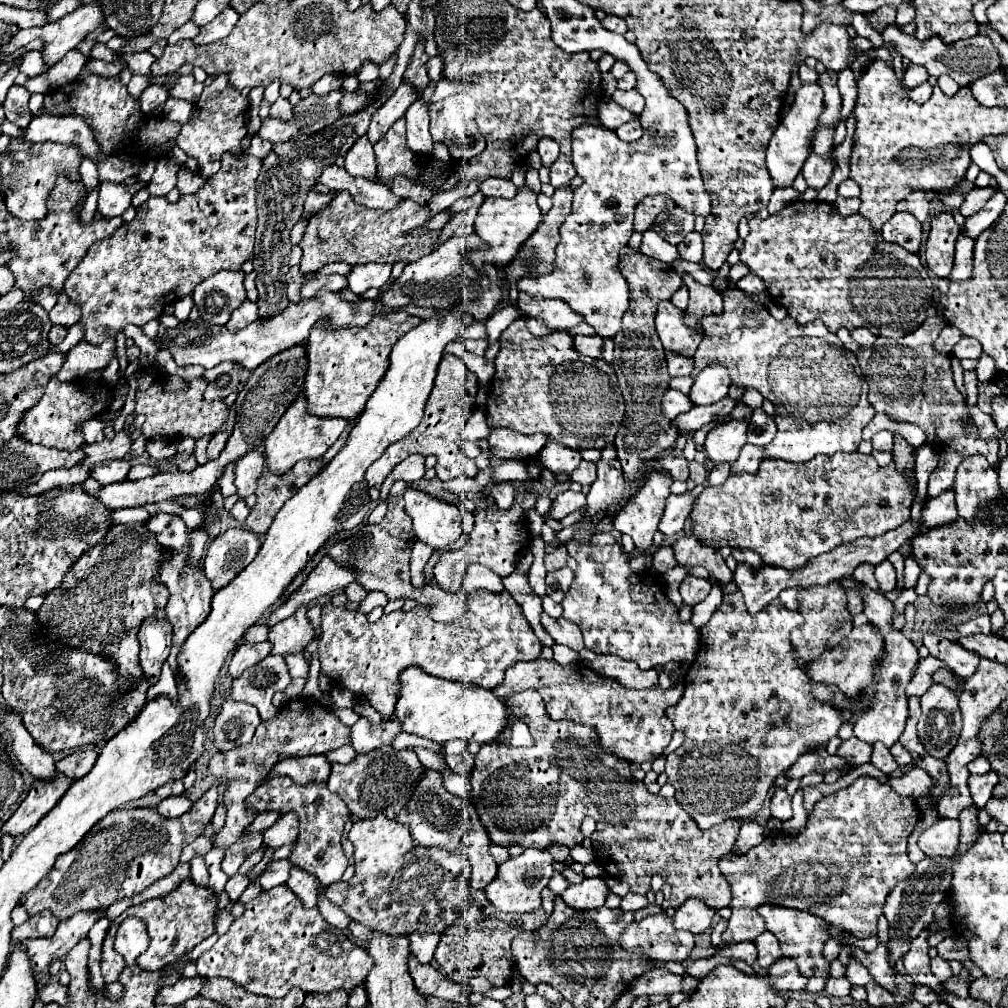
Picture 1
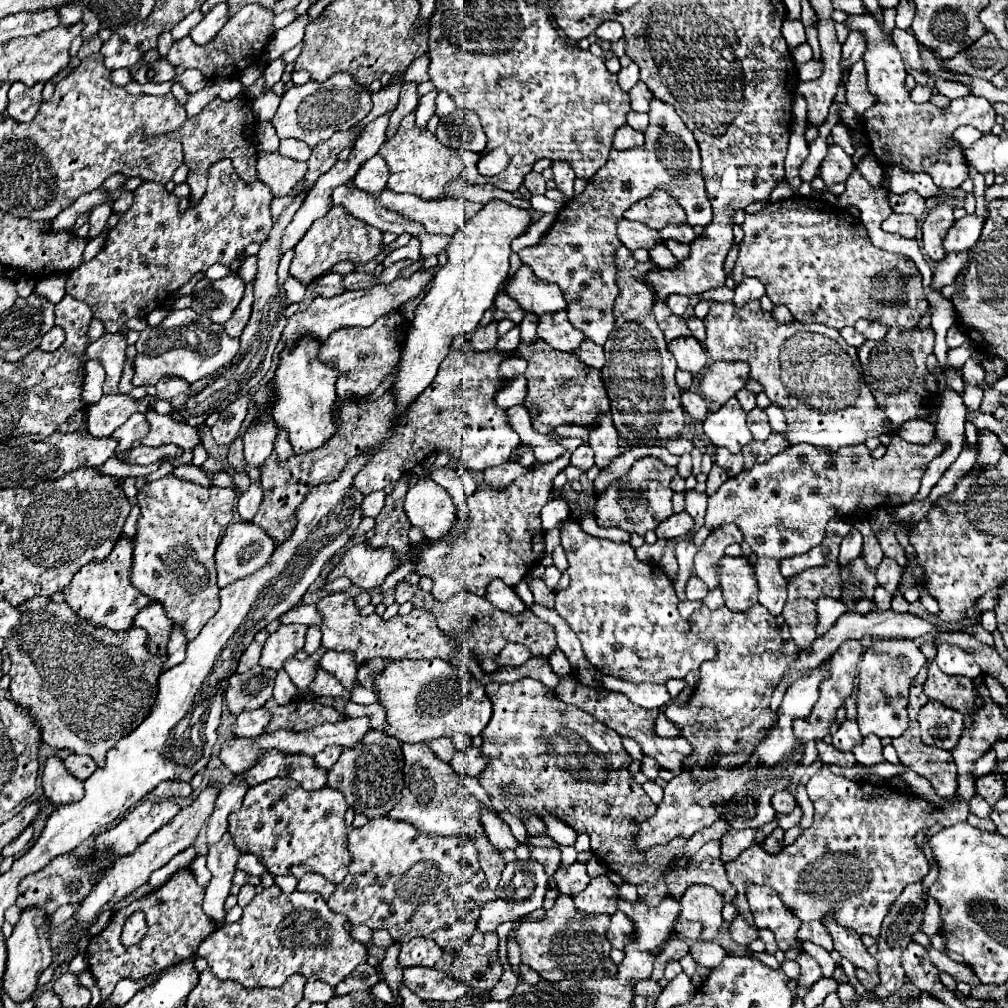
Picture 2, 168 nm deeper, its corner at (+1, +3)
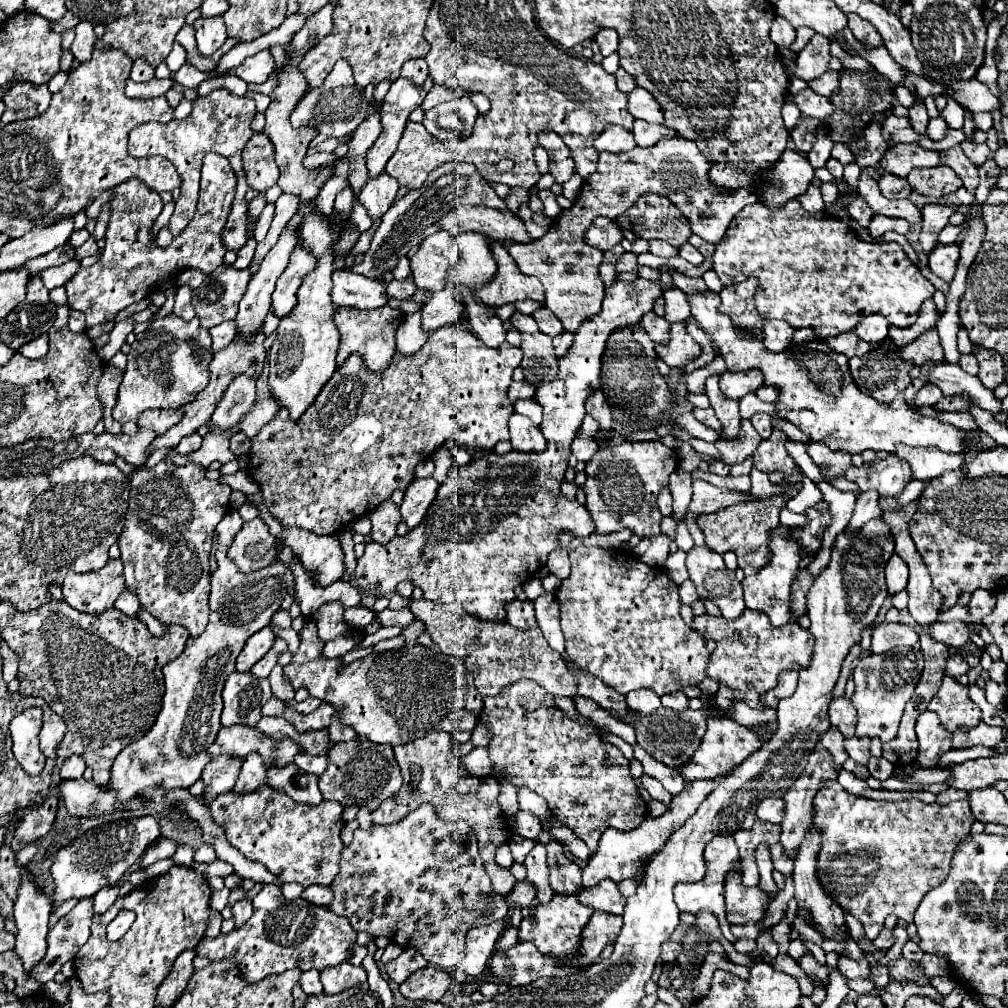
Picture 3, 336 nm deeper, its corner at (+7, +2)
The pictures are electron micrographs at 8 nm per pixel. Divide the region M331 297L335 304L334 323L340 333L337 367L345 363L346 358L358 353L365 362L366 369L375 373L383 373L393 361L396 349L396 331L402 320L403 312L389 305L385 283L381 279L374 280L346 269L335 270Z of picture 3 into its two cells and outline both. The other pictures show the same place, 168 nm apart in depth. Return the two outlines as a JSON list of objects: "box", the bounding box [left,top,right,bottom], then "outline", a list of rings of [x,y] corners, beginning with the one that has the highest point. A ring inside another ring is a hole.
[{"box":[331,269,389,310],"outline":[[[346,269],[335,270],[331,297],[335,307],[373,310],[389,305],[385,283]]]},{"box":[334,305,404,373],"outline":[[[390,305],[373,310],[360,310],[345,306],[335,307],[334,323],[341,336],[336,358],[337,367],[342,366],[346,358],[358,353],[365,362],[366,369],[375,373],[383,373],[383,370],[386,370],[393,361],[396,349],[396,331],[400,327],[404,315],[400,309],[391,308]]]}]

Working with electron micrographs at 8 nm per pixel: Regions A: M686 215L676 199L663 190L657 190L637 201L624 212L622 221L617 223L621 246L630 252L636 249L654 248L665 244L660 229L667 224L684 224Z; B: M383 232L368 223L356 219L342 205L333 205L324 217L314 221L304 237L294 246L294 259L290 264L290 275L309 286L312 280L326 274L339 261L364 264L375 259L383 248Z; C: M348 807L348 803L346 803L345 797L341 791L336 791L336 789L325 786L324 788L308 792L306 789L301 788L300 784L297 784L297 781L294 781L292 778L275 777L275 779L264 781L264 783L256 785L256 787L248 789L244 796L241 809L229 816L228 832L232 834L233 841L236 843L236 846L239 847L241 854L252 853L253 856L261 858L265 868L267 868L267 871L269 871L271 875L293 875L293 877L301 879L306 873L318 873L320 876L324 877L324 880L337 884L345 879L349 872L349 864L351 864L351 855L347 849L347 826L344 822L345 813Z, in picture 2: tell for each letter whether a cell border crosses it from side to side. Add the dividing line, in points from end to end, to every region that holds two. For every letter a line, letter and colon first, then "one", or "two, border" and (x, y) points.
A: two, border (623, 219), (639, 221), (659, 230)
B: one
C: one

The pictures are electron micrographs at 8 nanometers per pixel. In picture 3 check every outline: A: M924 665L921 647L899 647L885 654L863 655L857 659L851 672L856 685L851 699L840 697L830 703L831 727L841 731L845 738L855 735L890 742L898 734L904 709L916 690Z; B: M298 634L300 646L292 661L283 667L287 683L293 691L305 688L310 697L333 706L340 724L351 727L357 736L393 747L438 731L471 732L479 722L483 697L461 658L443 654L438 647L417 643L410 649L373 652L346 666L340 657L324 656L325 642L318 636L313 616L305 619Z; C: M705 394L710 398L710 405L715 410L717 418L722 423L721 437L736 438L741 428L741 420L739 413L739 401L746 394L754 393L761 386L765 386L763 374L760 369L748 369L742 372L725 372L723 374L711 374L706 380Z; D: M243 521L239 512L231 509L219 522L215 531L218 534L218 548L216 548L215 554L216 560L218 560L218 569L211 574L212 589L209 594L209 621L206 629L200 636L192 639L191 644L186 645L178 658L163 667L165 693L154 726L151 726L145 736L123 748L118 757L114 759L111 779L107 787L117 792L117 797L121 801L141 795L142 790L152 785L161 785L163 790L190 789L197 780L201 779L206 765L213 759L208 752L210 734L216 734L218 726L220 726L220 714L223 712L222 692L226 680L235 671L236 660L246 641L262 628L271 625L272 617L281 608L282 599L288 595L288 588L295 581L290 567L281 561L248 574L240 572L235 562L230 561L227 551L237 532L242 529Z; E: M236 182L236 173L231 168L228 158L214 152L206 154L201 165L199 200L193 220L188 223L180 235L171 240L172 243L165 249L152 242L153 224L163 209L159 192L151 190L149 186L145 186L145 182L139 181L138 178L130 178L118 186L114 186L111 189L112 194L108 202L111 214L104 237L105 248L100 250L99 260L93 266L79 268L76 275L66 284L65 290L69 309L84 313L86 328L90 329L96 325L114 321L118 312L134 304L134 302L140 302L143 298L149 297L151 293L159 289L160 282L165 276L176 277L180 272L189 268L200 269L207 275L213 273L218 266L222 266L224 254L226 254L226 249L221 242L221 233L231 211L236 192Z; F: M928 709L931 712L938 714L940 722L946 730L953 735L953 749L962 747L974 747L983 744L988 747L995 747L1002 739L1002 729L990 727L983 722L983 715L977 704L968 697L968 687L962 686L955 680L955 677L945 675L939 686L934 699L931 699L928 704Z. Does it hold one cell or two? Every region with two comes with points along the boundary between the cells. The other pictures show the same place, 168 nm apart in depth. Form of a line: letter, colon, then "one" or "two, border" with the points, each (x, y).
A: two, border (851, 699), (850, 701), (857, 715), (857, 722), (854, 726), (855, 734)
B: one
C: two, border (721, 374), (718, 381), (719, 389), (727, 397), (738, 401)
D: one
E: one
F: two, border (982, 722), (980, 721), (969, 728), (960, 727), (953, 735)

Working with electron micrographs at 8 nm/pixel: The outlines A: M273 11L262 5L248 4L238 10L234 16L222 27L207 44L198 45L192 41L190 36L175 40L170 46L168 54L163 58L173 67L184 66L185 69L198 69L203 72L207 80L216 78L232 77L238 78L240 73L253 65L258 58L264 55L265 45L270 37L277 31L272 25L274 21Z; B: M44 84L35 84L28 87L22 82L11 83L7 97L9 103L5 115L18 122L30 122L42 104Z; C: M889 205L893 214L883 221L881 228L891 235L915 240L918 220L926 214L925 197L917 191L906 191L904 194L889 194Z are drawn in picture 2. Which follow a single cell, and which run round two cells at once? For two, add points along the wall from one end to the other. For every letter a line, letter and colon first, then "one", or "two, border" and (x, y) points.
A: one
B: one
C: two, border (893, 213), (908, 213), (917, 220)

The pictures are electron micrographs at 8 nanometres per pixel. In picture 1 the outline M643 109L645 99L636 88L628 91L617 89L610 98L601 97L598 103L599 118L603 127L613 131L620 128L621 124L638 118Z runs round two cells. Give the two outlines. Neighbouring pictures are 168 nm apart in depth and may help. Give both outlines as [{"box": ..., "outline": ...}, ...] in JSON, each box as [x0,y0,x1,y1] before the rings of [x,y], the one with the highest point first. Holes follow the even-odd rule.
[{"box":[610,88,645,116],"outline":[[[636,88],[628,91],[617,89],[610,98],[619,104],[619,106],[630,110],[630,112],[638,116],[643,112],[643,109],[645,109],[645,99],[643,99],[643,96],[641,96],[641,93],[639,93]]]},{"box":[598,97,638,131],"outline":[[[601,97],[598,103],[598,113],[603,127],[613,131],[616,130],[616,128],[620,128],[621,124],[638,118],[638,115],[619,106],[619,104],[608,97]]]}]

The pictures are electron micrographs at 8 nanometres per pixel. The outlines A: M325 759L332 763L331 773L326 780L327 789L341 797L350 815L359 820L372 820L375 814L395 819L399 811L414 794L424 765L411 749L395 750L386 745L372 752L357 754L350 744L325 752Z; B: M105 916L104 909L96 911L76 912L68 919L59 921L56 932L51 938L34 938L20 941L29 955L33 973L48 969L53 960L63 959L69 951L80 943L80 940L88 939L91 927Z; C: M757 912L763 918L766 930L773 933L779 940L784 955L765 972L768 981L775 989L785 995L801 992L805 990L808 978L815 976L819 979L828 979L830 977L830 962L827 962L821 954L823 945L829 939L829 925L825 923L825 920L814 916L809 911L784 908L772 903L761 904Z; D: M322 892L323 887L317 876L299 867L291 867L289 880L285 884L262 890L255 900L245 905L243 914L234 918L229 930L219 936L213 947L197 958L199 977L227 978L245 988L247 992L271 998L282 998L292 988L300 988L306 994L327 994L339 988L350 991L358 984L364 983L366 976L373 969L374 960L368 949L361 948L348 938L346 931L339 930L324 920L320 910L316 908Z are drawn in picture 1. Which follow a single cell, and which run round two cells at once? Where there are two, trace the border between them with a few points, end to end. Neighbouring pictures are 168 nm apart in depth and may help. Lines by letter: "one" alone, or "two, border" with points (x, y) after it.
A: two, border (357, 754), (347, 763), (336, 761), (332, 763)
B: one
C: two, border (784, 957), (793, 959), (798, 970), (807, 978)
D: two, border (286, 883), (305, 906), (315, 907)

